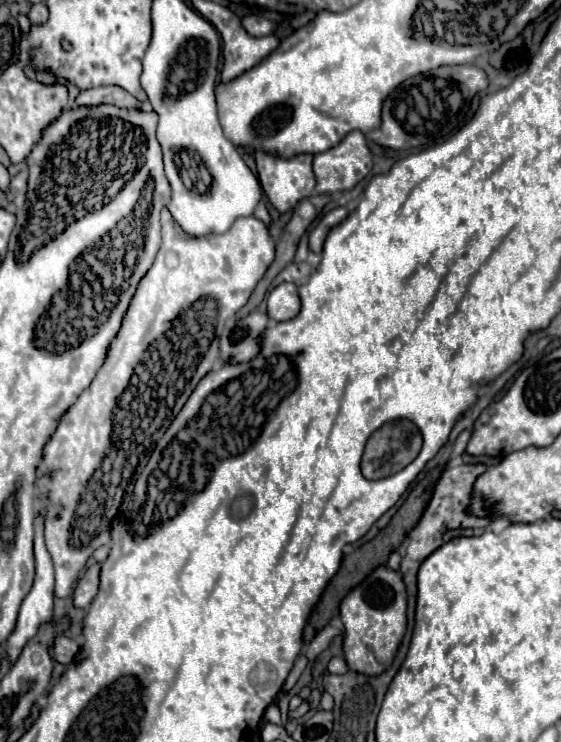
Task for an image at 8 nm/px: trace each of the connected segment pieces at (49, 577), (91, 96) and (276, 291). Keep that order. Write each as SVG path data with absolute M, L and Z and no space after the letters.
M36 513L34 517L34 559L36 559L36 579L34 579L34 585L30 589L30 593L24 597L22 605L20 605L20 611L18 611L18 621L16 621L16 627L12 631L12 635L8 637L8 657L10 657L10 663L16 661L16 657L22 653L24 645L38 633L38 629L44 625L44 623L50 623L52 617L54 617L54 567L52 567L52 559L50 559L50 553L46 549L46 543L44 543L44 521L46 521L46 515L44 513Z
M104 85L104 87L86 89L74 101L74 105L100 105L100 103L112 103L112 105L126 107L126 109L142 105L136 97L132 97L128 91L124 91L118 85Z
M280 283L268 295L268 315L274 321L294 319L300 311L300 297L294 283Z

